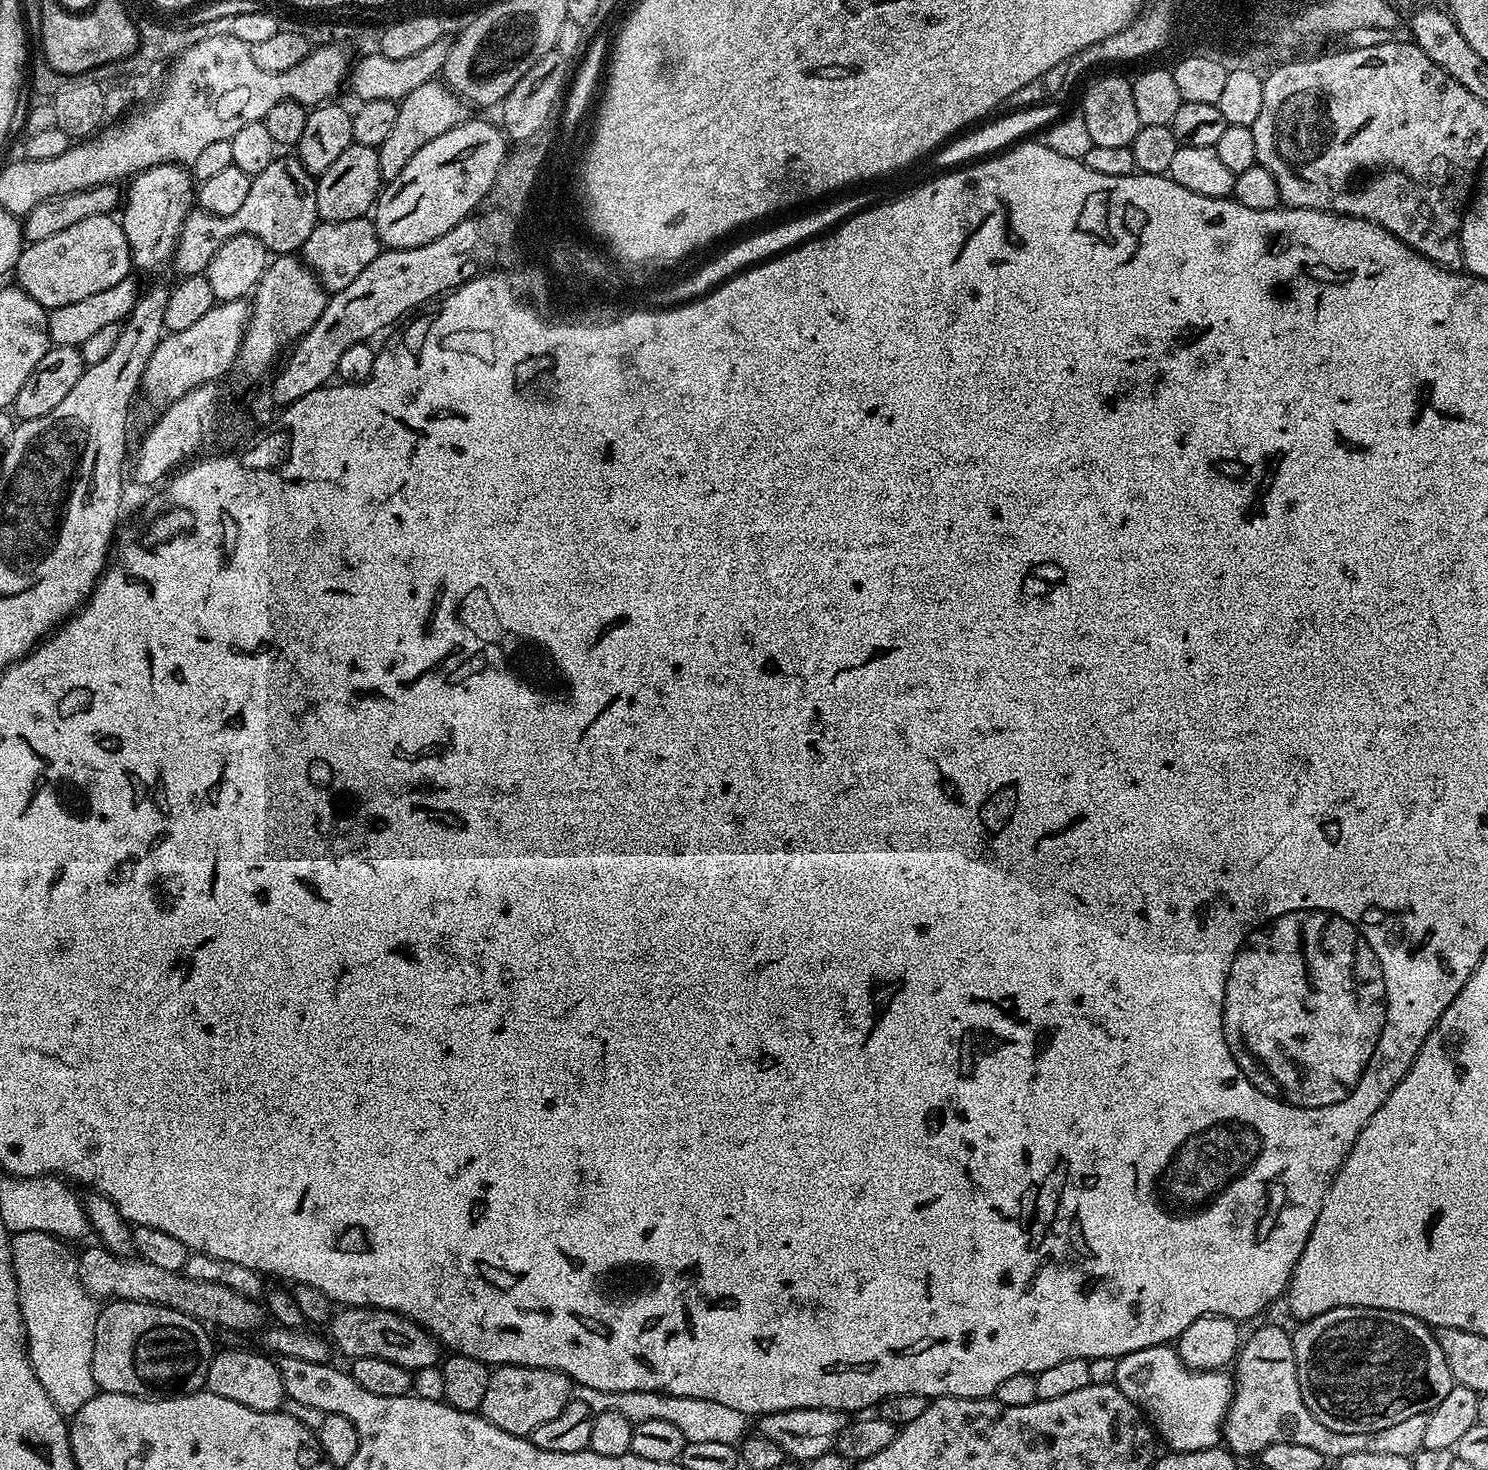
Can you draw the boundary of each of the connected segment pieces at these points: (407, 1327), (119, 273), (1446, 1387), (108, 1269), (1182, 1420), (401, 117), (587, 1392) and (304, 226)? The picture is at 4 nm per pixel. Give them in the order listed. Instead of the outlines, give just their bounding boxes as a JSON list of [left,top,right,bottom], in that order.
[[326,1307,442,1370],[14,215,133,310],[1291,1308,1454,1434],[74,1246,265,1332],[1116,1344,1232,1452],[378,79,466,182],[572,1384,749,1445],[170,155,316,277]]

